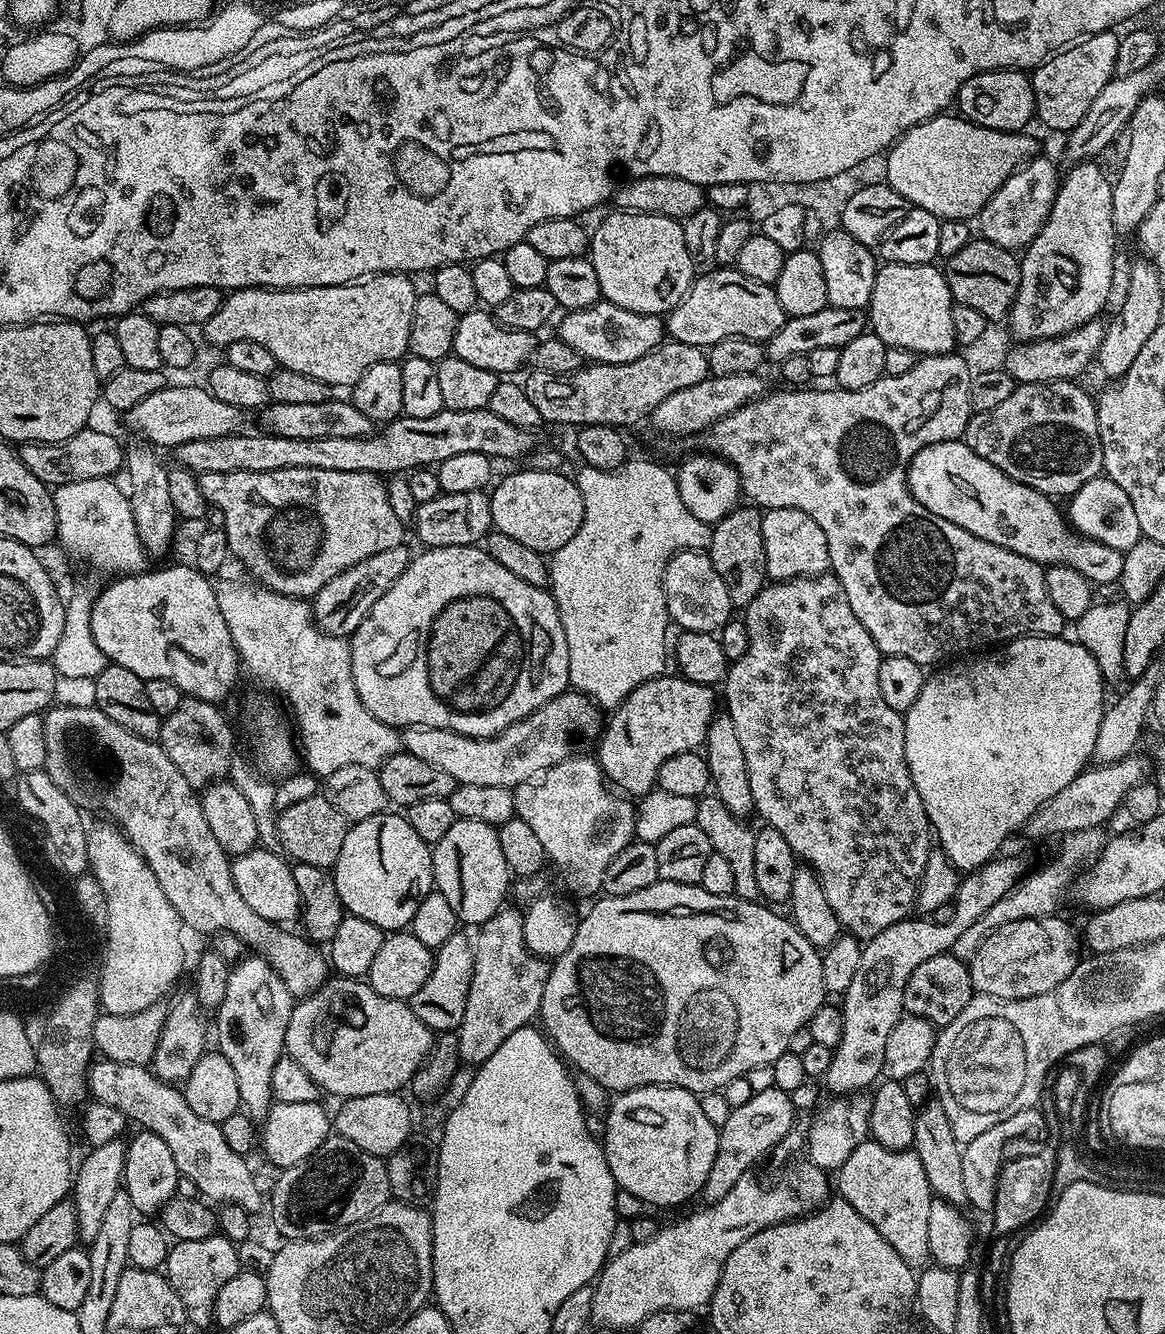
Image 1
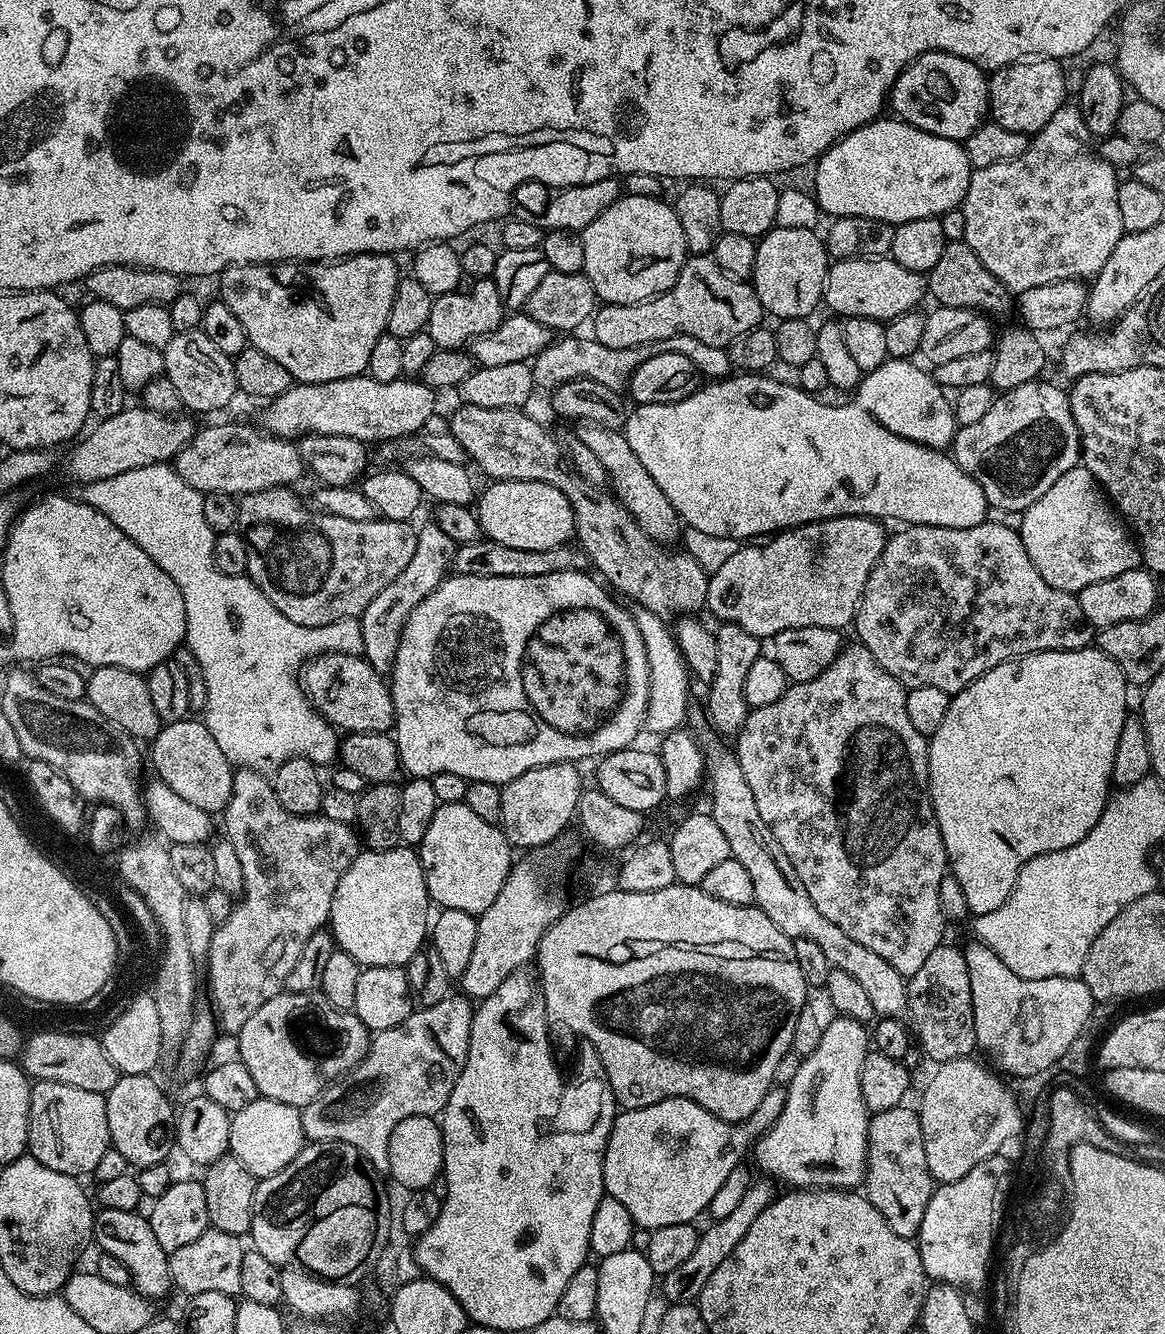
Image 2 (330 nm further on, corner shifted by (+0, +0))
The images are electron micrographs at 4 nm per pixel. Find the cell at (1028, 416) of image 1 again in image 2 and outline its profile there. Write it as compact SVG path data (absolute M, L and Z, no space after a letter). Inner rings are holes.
M1044 378L1026 382L1017 388L1001 391L990 406L989 412L979 422L965 428L957 427L955 439L950 445L951 455L957 466L978 486L982 486L982 494L986 494L989 505L993 509L1001 508L1004 512L1023 513L1029 508L1066 470L1077 467L1082 460L1080 431L1076 428L1074 414L1070 410L1068 392L1056 384L1047 384Z

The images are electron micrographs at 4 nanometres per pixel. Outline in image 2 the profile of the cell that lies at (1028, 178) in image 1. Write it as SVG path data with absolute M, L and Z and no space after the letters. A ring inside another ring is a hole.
M1060 108L1054 114L1054 118L1050 118L1050 122L1044 129L1031 137L1028 149L1022 154L1018 154L1018 158L1014 158L1014 162L998 162L998 166L977 168L972 173L962 205L962 211L966 218L963 243L968 244L970 250L974 250L974 254L978 254L982 266L986 266L986 270L990 270L990 274L994 274L994 278L998 278L998 282L1005 284L1009 292L1013 294L1034 290L1034 286L1046 286L1050 282L1059 280L1095 277L1096 273L1102 270L1102 266L1106 266L1106 258L1110 258L1110 254L1114 254L1114 246L1118 246L1118 242L1125 234L1122 217L1118 211L1120 180L1117 169L1101 160L1095 151L1088 152L1087 146L1080 141L1080 132L1084 131L1084 119L1080 112L1063 112Z

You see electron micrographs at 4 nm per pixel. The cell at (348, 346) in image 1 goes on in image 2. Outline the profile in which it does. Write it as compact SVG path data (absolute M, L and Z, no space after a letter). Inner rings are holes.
M363 252L335 262L232 264L219 273L219 299L242 321L251 347L290 370L297 384L321 384L367 373L374 342L388 331L390 305L402 275L391 255Z

